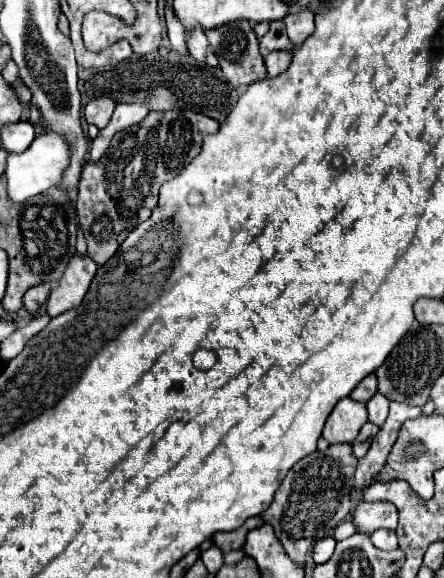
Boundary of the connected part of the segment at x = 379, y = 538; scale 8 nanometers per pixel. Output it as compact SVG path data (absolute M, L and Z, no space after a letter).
M378 529L370 535L372 543L378 547L378 549L384 549L384 551L392 551L398 547L398 539L396 539L396 533L394 531L388 531L388 529Z

